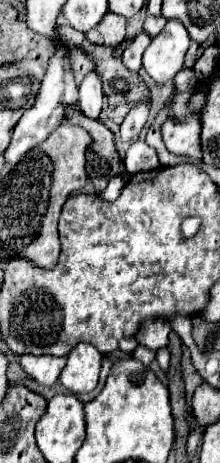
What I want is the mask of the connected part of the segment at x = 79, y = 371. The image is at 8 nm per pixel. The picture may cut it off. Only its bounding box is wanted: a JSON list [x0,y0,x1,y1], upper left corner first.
[60,343,102,395]

